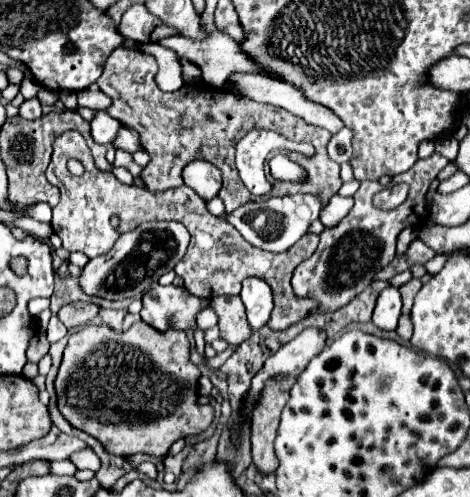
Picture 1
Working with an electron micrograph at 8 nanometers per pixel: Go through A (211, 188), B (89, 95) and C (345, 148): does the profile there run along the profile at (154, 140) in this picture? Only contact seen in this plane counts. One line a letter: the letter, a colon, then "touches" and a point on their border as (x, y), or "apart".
A: touches (208, 162)
B: touches (106, 94)
C: touches (329, 155)

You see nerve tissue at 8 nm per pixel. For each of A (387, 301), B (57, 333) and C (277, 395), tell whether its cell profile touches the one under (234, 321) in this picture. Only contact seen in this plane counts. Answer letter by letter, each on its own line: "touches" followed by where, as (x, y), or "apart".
A: apart
B: apart
C: apart

